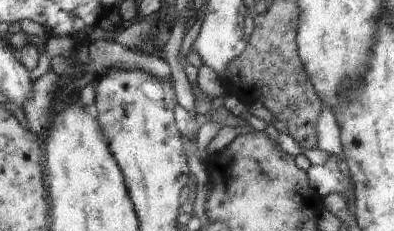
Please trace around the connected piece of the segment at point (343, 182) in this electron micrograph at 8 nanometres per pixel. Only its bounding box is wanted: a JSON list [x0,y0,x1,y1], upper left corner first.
[307,156,348,201]

